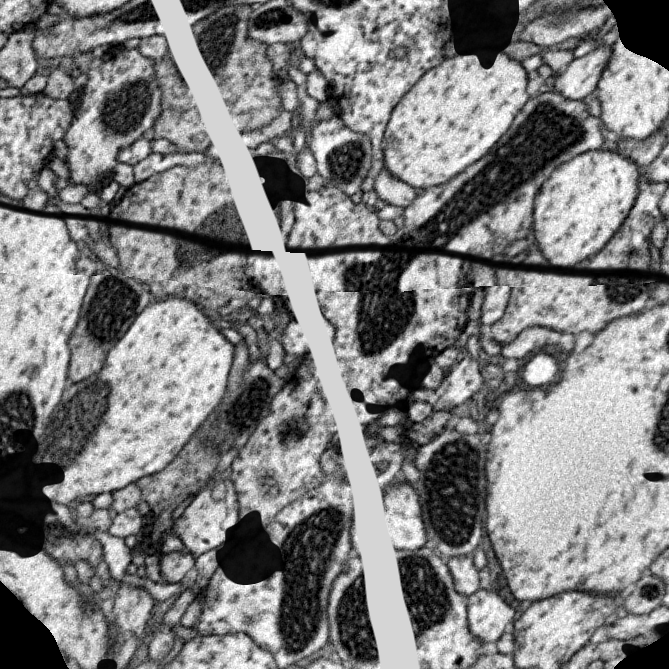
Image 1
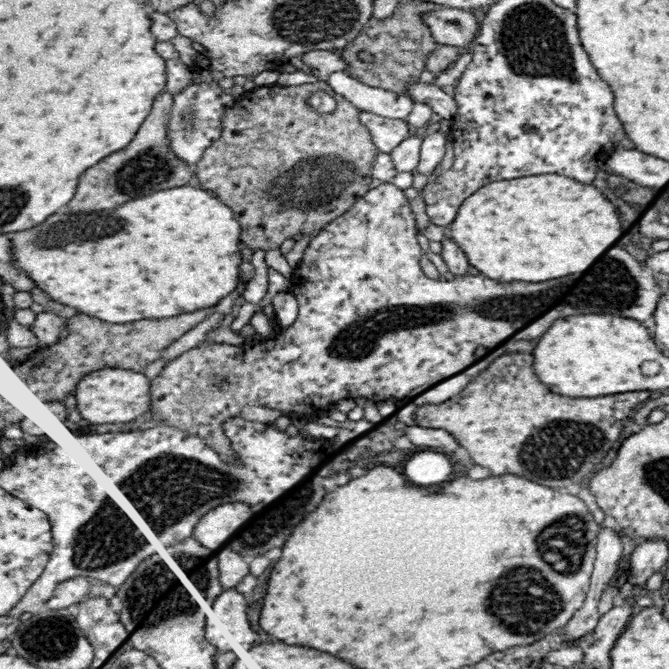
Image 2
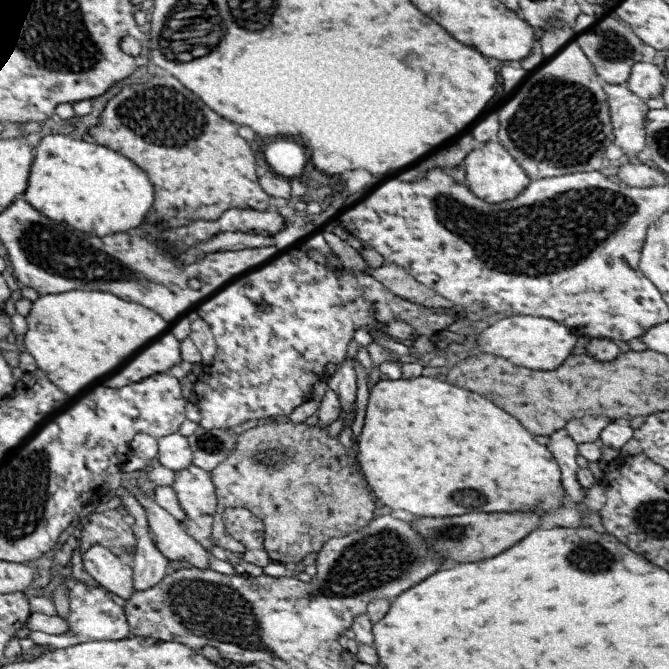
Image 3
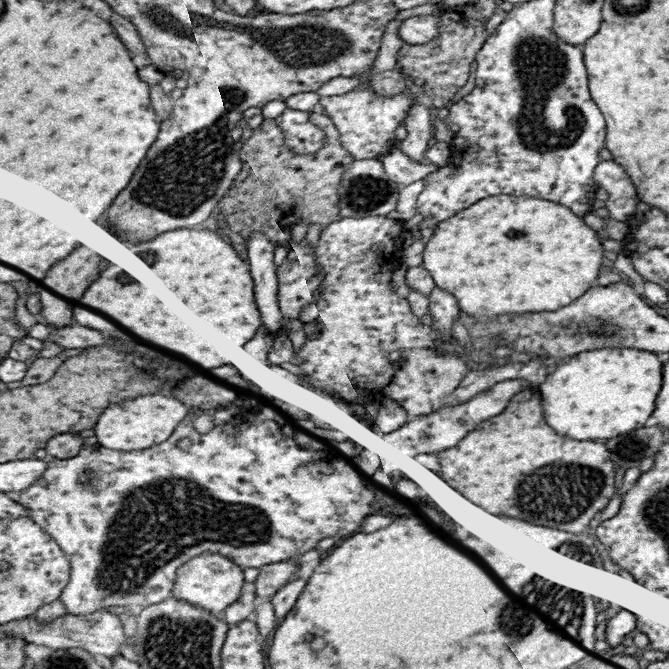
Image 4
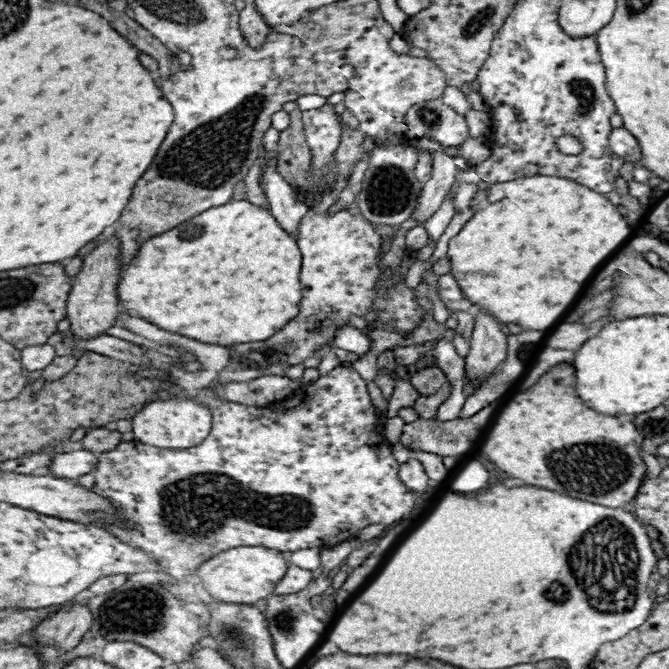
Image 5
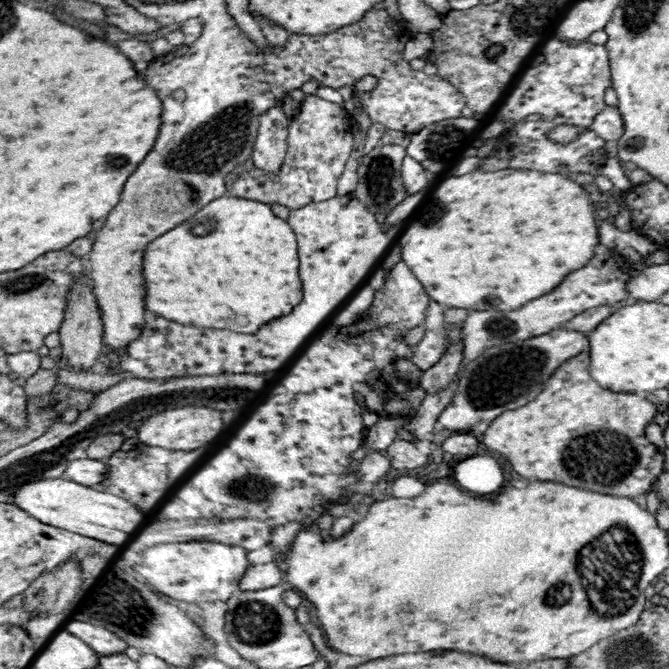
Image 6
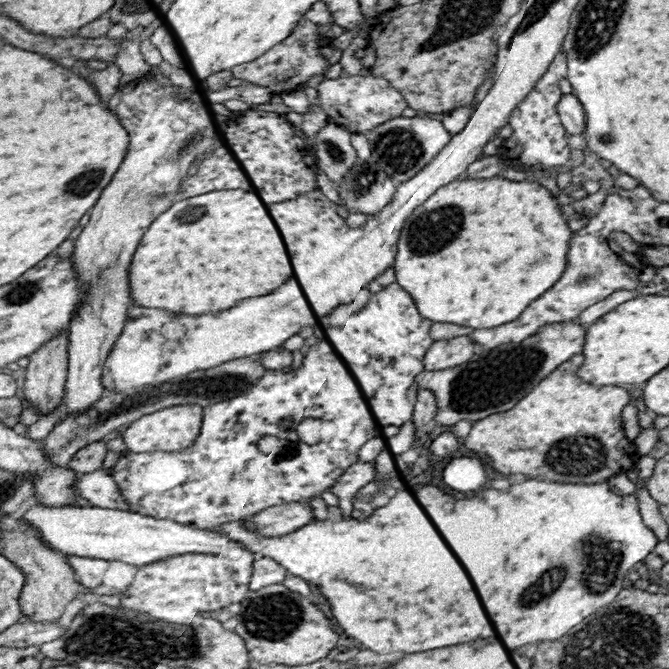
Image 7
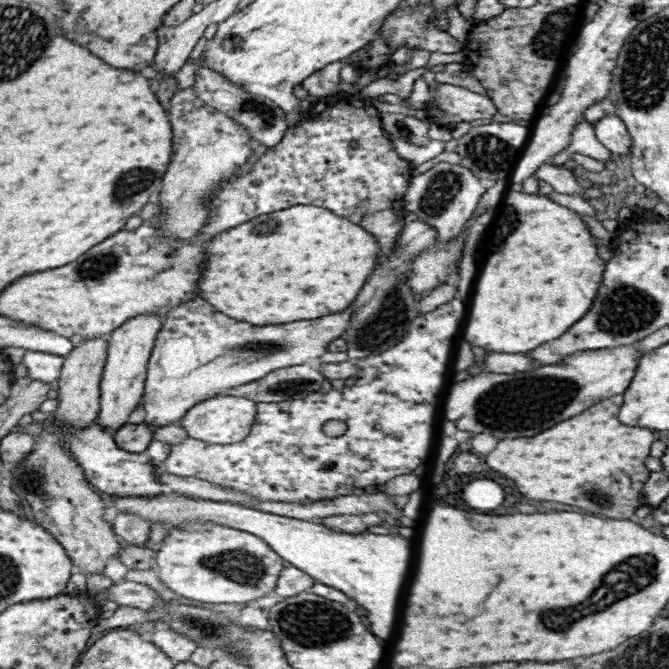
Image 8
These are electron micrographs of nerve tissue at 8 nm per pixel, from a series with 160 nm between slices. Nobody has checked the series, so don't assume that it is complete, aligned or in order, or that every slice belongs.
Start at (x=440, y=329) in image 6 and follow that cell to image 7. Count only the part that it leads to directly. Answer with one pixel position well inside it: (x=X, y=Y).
(x=444, y=354)

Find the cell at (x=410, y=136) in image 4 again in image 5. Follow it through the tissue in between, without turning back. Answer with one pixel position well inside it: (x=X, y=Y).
(x=445, y=167)

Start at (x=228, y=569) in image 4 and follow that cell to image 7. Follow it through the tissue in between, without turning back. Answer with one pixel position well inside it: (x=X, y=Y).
(x=195, y=590)

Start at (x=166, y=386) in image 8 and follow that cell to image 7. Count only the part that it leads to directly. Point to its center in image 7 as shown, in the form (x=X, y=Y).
(x=331, y=259)

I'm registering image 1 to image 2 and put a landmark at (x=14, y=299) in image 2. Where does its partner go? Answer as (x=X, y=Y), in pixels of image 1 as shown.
(x=83, y=504)

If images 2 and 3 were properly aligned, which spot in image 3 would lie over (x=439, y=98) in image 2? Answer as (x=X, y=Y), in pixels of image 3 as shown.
(x=126, y=484)

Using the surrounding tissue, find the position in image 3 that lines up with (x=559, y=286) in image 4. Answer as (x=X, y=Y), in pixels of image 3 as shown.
(x=86, y=308)

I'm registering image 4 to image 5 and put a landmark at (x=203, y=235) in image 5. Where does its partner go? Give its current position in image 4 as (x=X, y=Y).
(x=170, y=261)

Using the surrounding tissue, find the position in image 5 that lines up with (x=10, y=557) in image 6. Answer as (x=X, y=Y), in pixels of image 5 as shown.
(x=34, y=564)

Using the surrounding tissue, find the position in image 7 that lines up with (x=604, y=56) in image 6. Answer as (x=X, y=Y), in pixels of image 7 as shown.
(x=568, y=58)

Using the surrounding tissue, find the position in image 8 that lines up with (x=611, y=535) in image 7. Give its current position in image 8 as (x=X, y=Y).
(x=647, y=572)

